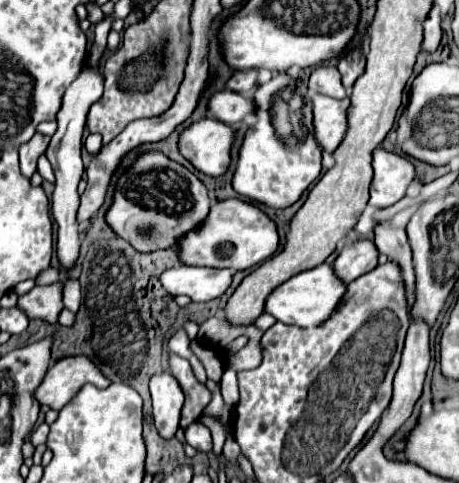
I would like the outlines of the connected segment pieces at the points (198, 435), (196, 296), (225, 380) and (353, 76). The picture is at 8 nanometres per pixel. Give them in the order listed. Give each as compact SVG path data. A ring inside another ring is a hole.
M195 422L189 428L185 428L185 436L187 436L187 444L197 448L199 452L211 452L213 450L211 430L207 426L203 426L201 422Z
M177 266L161 274L163 288L173 294L185 294L193 302L209 302L227 292L233 280L233 270L225 268L197 268L197 266Z
M227 368L221 378L221 396L227 406L235 406L239 400L239 382L237 382L237 370Z
M361 50L345 52L345 56L339 58L337 68L341 72L343 86L351 88L355 84L355 80L365 72L365 56L363 56L363 52Z

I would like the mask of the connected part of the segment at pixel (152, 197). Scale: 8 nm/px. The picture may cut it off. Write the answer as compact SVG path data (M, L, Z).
M161 152L139 156L127 174L115 178L115 188L115 202L107 212L107 222L139 252L175 248L183 236L207 218L211 208L205 184Z

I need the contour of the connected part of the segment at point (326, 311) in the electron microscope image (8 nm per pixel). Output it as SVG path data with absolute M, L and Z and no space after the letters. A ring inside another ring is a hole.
M323 262L317 268L305 270L293 278L289 278L281 286L277 286L271 292L271 296L267 298L265 312L269 312L271 316L275 316L279 322L285 322L285 324L295 324L301 328L319 326L325 320L329 320L331 314L339 308L339 304L345 298L345 292L347 292L347 284L335 274L331 264Z

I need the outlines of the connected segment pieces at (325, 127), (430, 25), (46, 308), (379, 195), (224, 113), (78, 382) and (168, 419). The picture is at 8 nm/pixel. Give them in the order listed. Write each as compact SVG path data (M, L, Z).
M313 96L313 128L315 128L315 140L317 144L325 150L325 152L335 152L335 148L339 146L339 142L345 136L347 130L347 112L349 108L349 98L345 100L333 100L327 96Z
M433 6L433 10L429 12L427 20L423 22L423 28L425 28L425 38L423 38L423 50L427 54L431 52L437 52L439 46L441 46L441 18L439 18L439 8Z
M47 284L47 286L35 286L31 292L23 294L17 302L17 306L21 306L29 319L41 319L49 326L57 326L59 322L59 314L65 308L63 306L63 284Z
M383 146L373 152L373 182L369 206L385 208L399 202L411 182L415 180L415 166L411 160L399 152L389 152Z
M223 90L223 92L215 92L211 96L209 112L225 124L235 124L235 122L241 122L247 116L255 116L257 104L255 104L253 98L241 96L239 92Z
M67 356L53 362L41 388L37 388L37 400L59 412L85 384L107 388L111 380L87 356Z
M171 372L153 374L151 382L153 398L153 418L159 434L163 438L173 438L179 428L179 414L183 406L183 392Z

